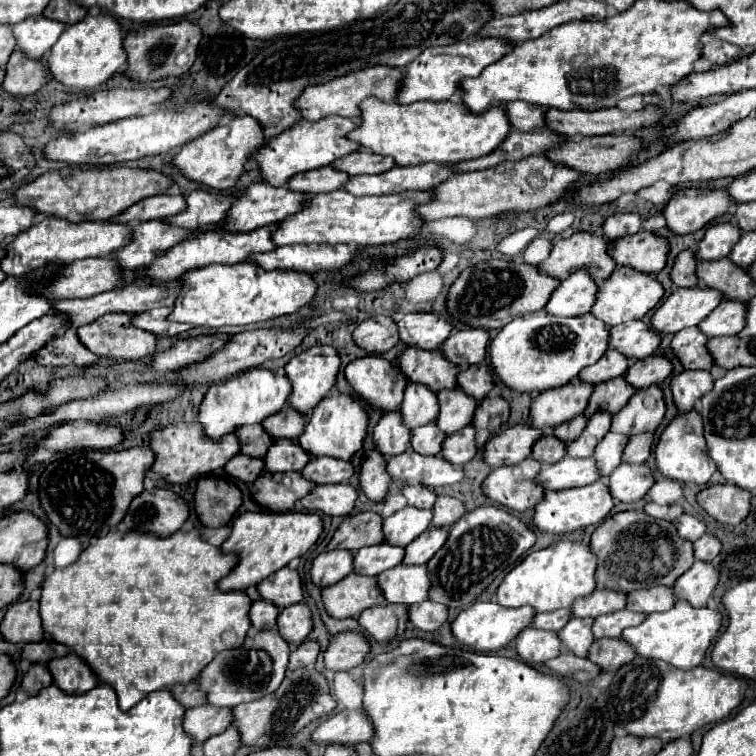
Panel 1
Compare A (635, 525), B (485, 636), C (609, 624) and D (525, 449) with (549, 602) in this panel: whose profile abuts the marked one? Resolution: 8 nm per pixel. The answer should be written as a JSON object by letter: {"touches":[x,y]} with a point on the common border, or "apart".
{"A":{"touches":[597,564]},"B":{"touches":[516,607]},"C":"apart","D":"apart"}

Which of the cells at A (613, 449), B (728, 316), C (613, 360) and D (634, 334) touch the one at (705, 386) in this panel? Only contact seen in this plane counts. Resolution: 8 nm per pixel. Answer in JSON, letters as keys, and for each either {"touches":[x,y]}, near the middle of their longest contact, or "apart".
{"A":"apart","B":"apart","C":"apart","D":"apart"}

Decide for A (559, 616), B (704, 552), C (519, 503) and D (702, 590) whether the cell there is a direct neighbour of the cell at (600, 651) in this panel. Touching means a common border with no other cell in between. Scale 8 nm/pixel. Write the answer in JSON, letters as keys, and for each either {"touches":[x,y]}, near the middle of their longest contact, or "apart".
{"A":"apart","B":"apart","C":"apart","D":"apart"}

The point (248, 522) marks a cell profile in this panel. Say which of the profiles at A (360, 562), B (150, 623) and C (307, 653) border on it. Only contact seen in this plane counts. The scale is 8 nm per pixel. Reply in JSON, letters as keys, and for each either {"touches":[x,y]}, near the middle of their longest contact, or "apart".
{"A":"apart","B":{"touches":[229,572]},"C":"apart"}

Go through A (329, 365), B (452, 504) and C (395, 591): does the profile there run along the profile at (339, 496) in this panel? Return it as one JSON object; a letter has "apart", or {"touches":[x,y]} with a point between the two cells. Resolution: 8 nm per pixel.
{"A":"apart","B":"apart","C":"apart"}

